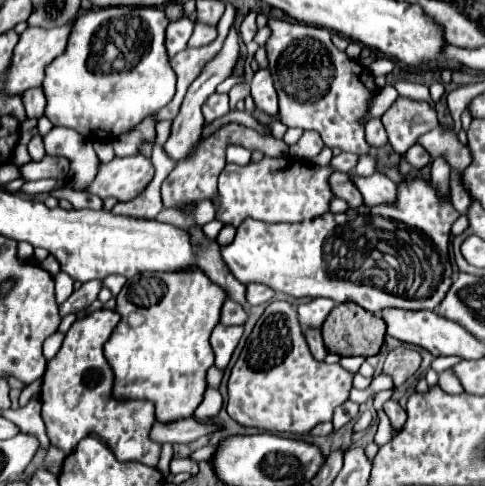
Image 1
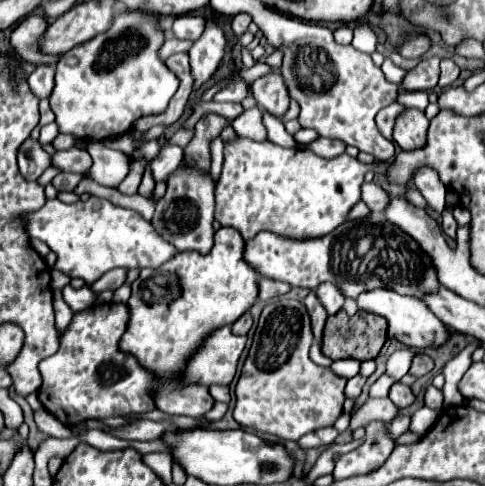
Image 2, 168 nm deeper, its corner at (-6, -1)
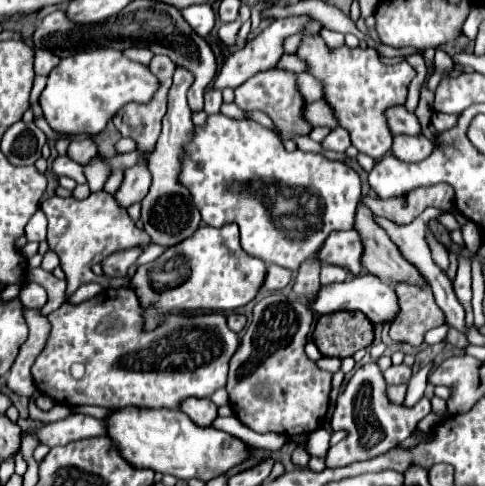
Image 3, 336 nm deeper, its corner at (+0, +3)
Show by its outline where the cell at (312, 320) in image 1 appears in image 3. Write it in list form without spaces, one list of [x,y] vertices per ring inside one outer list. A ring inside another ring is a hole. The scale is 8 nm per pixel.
[[[322,265],[322,271],[320,271],[322,285],[330,285],[330,283],[338,283],[338,281],[342,283],[342,281],[346,281],[346,277],[348,277],[346,269],[334,267],[334,265]]]

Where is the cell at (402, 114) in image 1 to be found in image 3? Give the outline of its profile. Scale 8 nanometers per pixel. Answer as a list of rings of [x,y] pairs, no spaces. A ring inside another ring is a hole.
[[[424,133],[418,135],[394,135],[392,153],[408,163],[416,163],[426,159],[432,153],[432,143]]]

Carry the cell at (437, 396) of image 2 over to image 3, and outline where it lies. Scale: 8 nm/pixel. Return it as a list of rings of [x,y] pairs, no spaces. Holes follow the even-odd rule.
[[[368,363],[360,367],[350,377],[346,389],[338,397],[336,411],[332,415],[332,429],[344,429],[348,431],[348,437],[328,451],[326,467],[334,469],[334,467],[350,465],[354,461],[368,461],[390,451],[392,447],[408,439],[416,429],[416,423],[432,410],[431,402],[426,397],[422,397],[412,409],[406,409],[402,405],[392,405],[386,401],[384,389],[386,389],[386,381],[376,363]]]

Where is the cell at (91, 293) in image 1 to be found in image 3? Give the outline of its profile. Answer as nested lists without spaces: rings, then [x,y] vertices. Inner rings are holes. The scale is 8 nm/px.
[[[140,247],[134,249],[126,249],[126,251],[118,251],[116,255],[110,255],[102,261],[102,271],[110,277],[124,277],[128,267],[138,259],[138,255],[142,253]]]

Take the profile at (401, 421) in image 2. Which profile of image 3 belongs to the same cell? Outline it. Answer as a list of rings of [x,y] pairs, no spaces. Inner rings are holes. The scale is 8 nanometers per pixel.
[[[433,362],[422,367],[418,373],[412,375],[410,383],[408,383],[408,393],[406,393],[406,399],[404,399],[404,407],[414,407],[422,397],[424,397],[424,389],[426,389],[426,379],[433,366]]]

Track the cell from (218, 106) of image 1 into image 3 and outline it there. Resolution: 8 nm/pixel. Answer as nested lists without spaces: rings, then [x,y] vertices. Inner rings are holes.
[[[300,15],[300,17],[284,17],[284,19],[276,19],[270,27],[266,27],[262,33],[258,33],[256,37],[248,39],[248,43],[244,47],[240,47],[238,51],[234,51],[222,65],[216,81],[214,81],[214,89],[222,91],[222,89],[236,89],[240,87],[246,79],[250,79],[252,75],[260,73],[260,71],[266,71],[266,69],[272,69],[276,65],[276,61],[280,59],[280,55],[284,53],[282,51],[282,41],[294,33],[298,33],[308,21],[312,21],[310,17],[306,15]]]

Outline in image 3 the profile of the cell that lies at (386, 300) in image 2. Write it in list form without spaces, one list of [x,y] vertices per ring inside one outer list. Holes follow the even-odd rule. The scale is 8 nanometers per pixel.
[[[370,273],[352,277],[344,283],[334,283],[330,287],[320,287],[318,299],[314,303],[310,303],[310,309],[314,309],[320,315],[344,311],[344,309],[346,311],[362,311],[372,323],[382,323],[382,325],[394,323],[394,319],[398,319],[398,311],[402,311],[398,307],[398,297],[396,297],[394,289]]]

